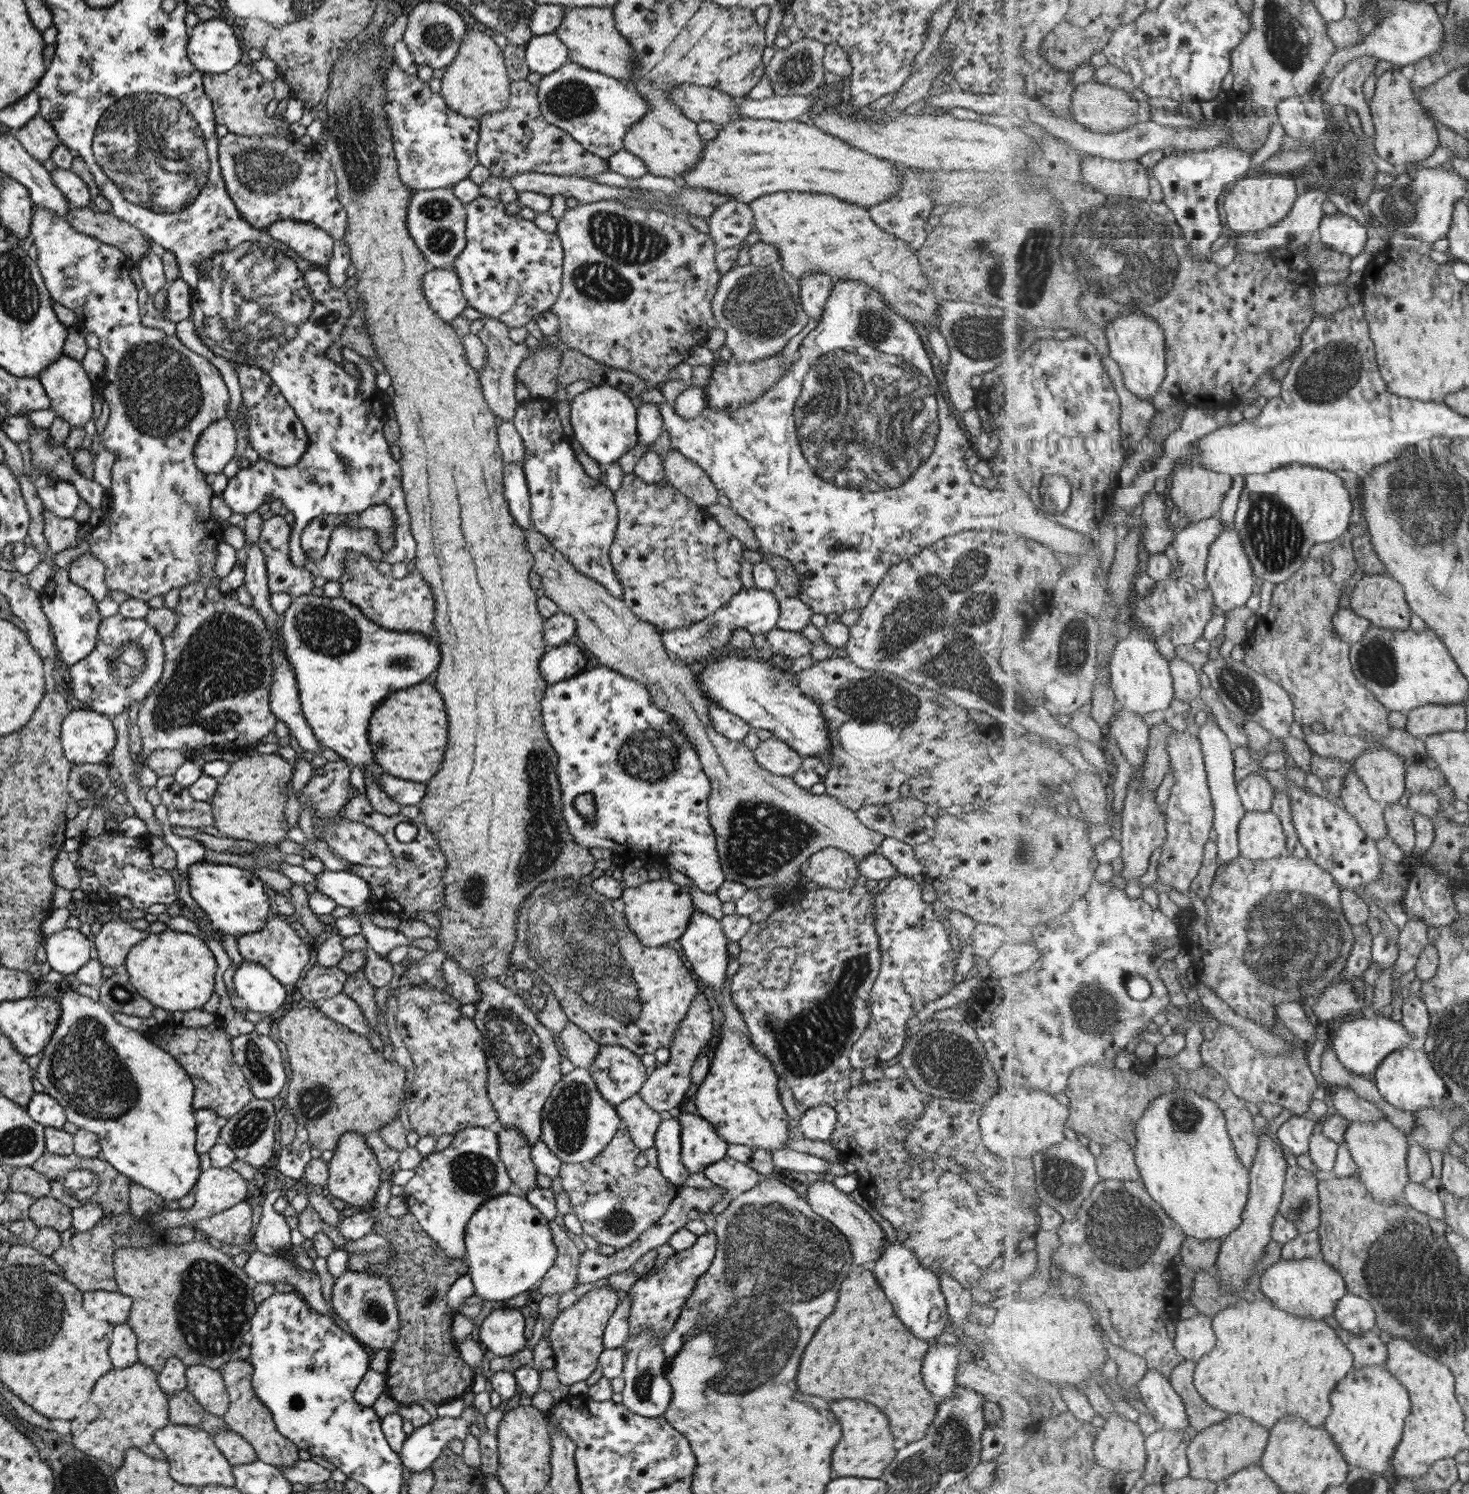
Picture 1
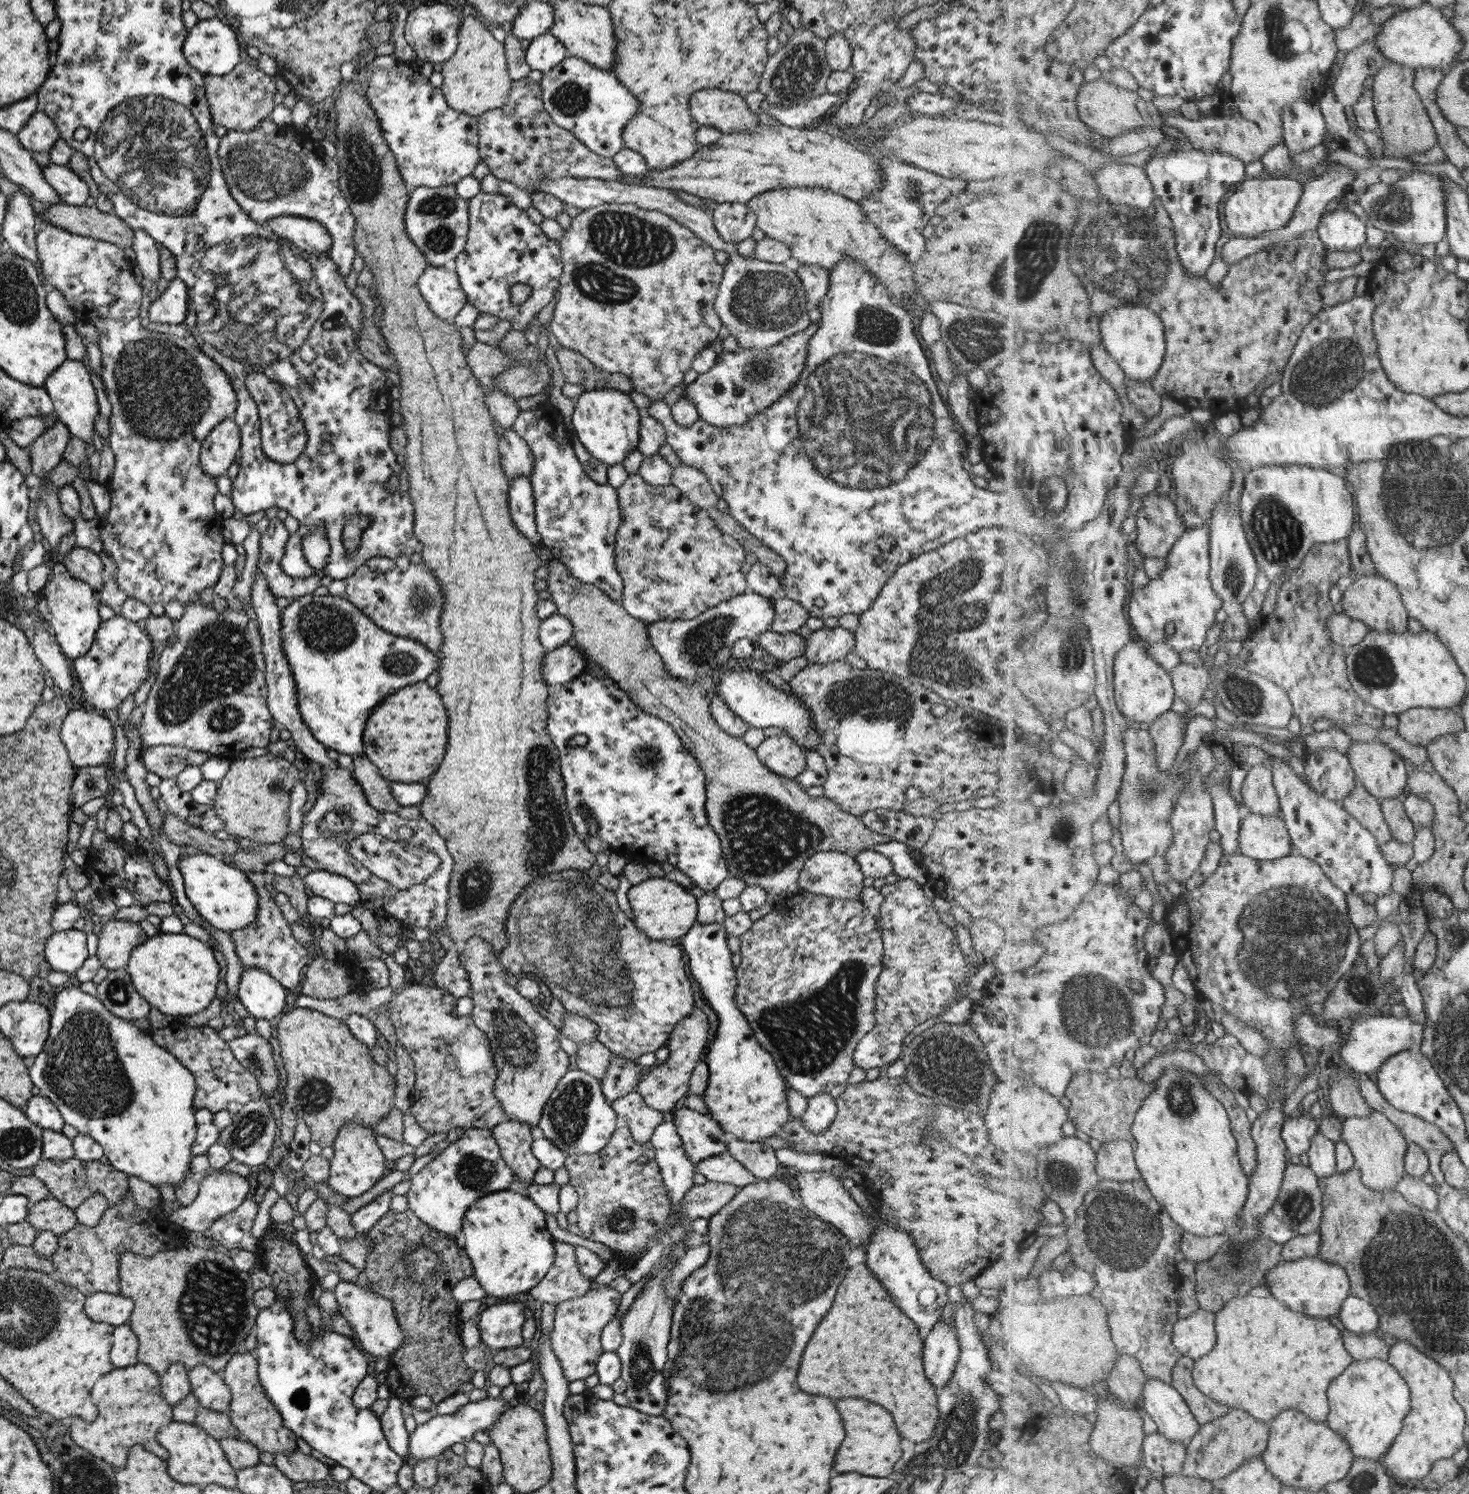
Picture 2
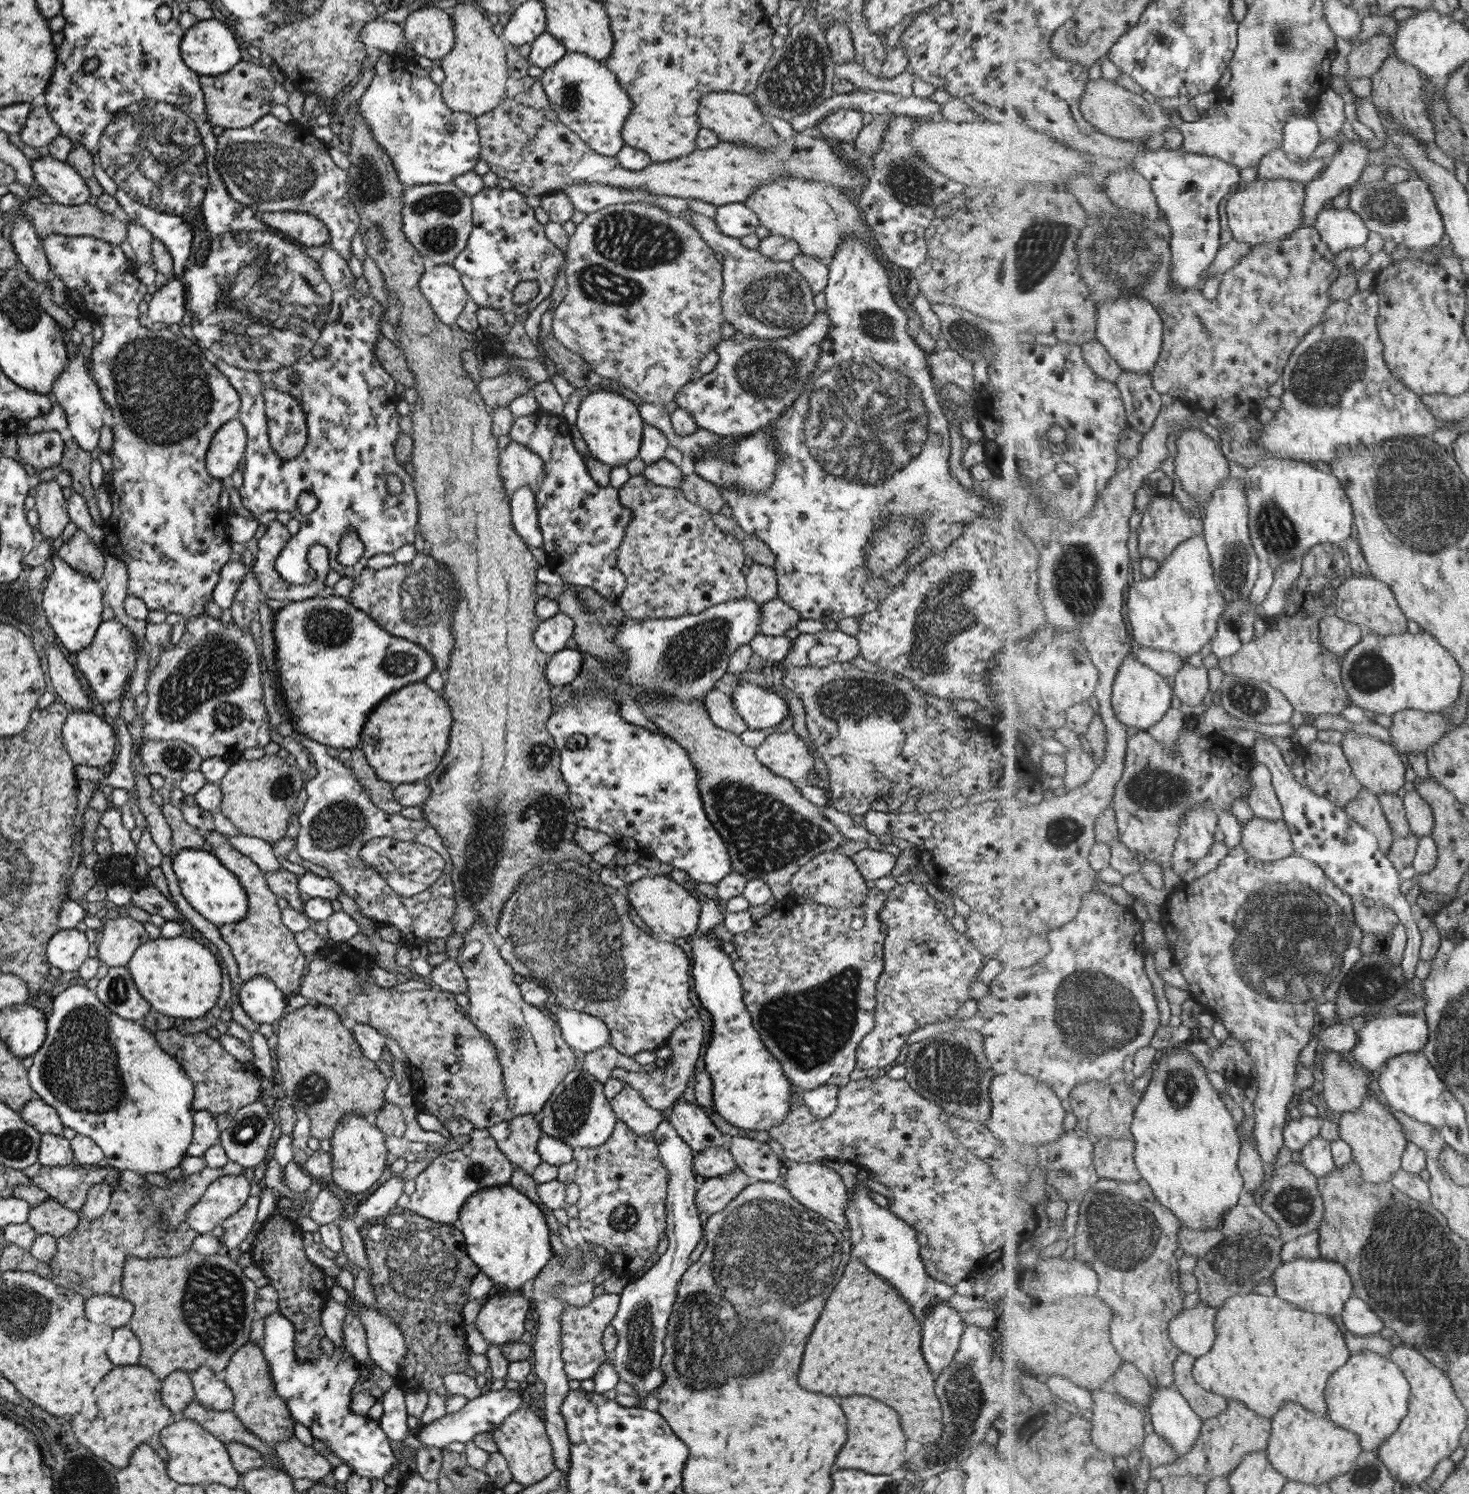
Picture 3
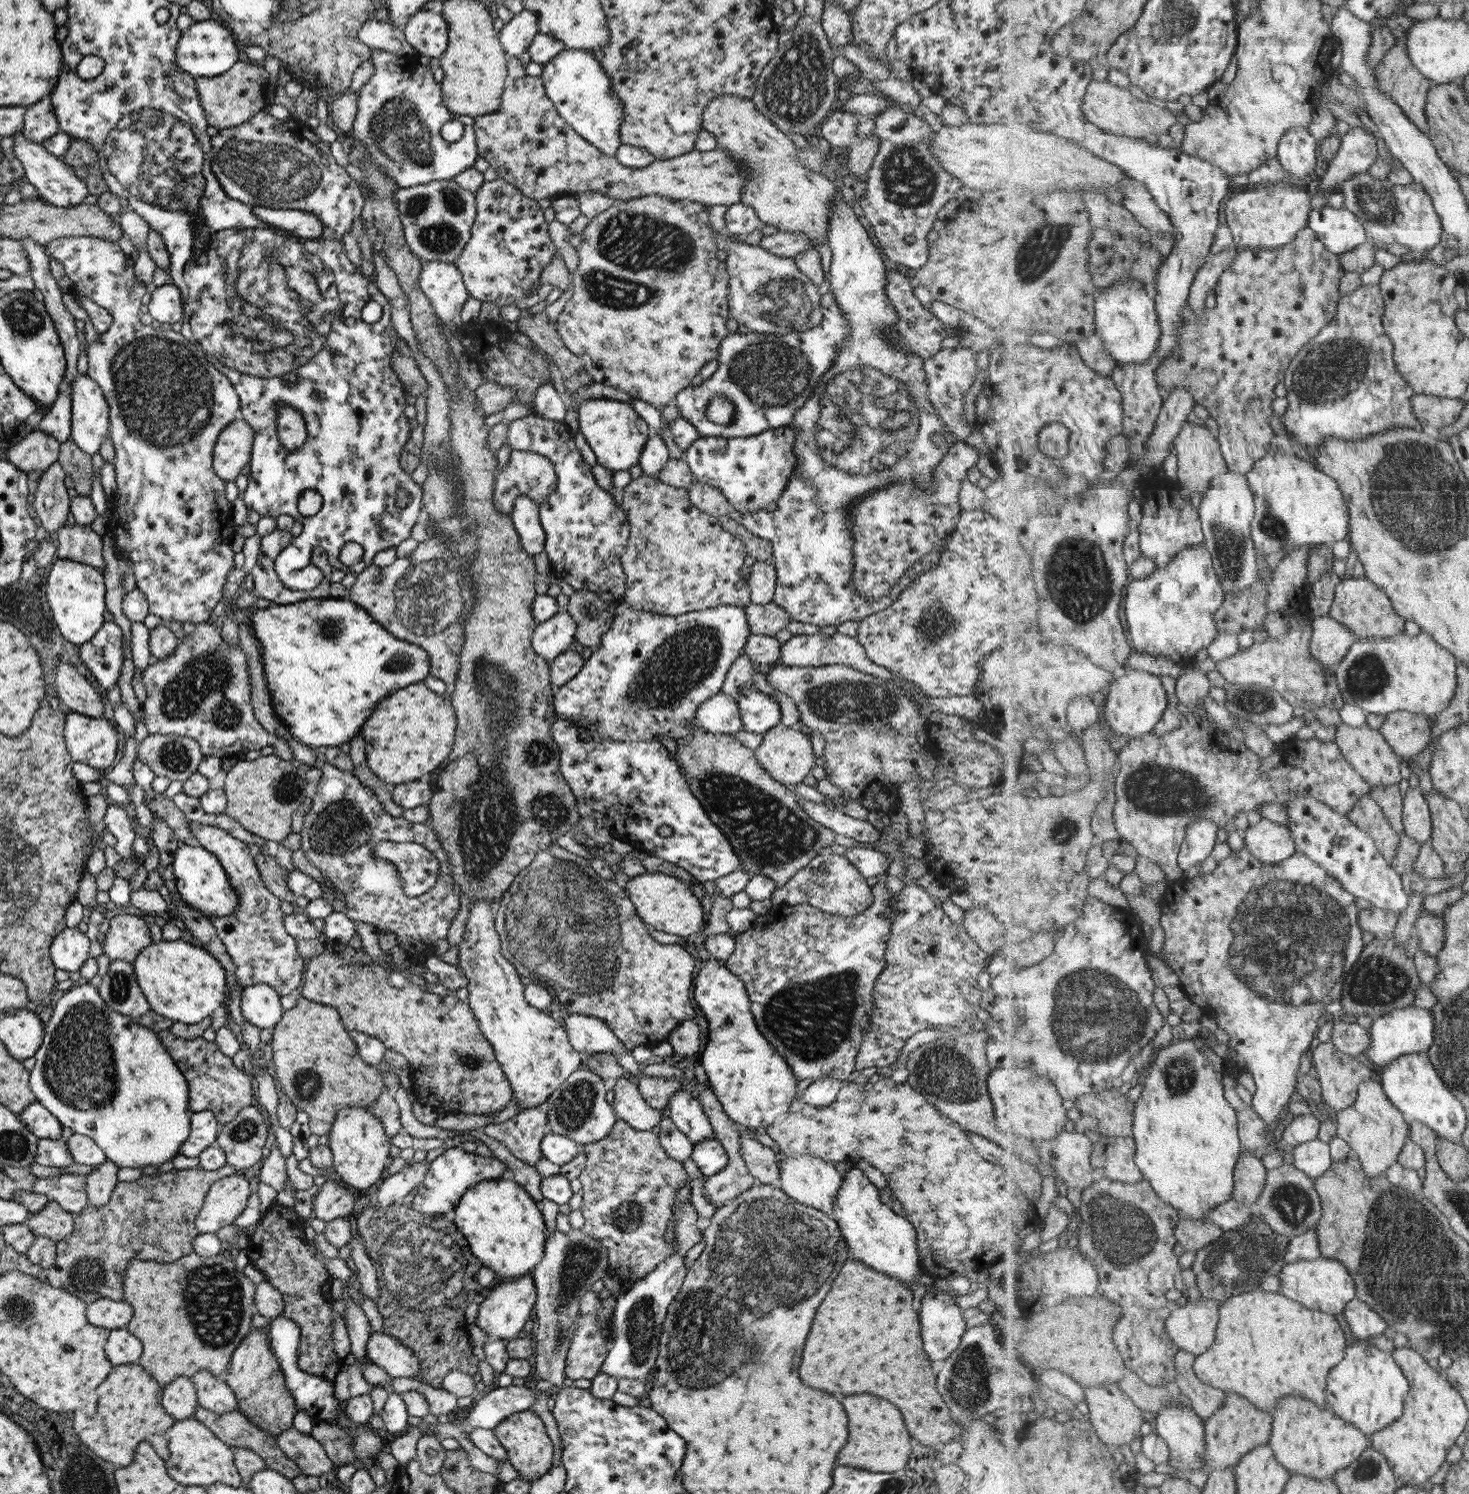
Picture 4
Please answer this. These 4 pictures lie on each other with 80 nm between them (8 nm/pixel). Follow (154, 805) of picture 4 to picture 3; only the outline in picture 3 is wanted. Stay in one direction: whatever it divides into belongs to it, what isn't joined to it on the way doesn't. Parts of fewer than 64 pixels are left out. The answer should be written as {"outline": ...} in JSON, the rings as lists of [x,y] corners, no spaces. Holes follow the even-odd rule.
{"outline":[[[163,803],[160,808],[171,833],[171,844],[180,849],[197,849],[209,851],[210,846],[204,841],[203,832],[187,824],[181,811],[171,803]]]}

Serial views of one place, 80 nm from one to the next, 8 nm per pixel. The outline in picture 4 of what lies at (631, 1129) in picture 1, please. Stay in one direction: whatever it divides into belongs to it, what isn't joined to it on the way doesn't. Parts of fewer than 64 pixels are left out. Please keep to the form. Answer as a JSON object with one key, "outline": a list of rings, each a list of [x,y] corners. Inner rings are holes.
{"outline":[[[621,1075],[611,1084],[614,1094],[611,1106],[617,1119],[639,1130],[656,1130],[662,1111],[649,1107],[640,1095],[637,1083]]]}

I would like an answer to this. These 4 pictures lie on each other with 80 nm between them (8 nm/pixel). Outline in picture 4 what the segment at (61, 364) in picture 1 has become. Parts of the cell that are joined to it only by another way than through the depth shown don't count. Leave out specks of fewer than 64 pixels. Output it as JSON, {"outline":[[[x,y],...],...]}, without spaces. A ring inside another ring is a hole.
{"outline":[[[78,374],[71,387],[71,434],[79,450],[95,454],[108,436],[108,404],[94,380]]]}

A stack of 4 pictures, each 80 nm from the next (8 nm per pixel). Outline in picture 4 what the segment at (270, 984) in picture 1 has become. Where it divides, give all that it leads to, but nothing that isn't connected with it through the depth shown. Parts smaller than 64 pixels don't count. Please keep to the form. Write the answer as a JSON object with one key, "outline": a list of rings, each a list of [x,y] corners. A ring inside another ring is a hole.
{"outline":[[[245,986],[241,990],[241,1014],[249,1024],[271,1030],[284,1012],[280,998],[271,986]]]}

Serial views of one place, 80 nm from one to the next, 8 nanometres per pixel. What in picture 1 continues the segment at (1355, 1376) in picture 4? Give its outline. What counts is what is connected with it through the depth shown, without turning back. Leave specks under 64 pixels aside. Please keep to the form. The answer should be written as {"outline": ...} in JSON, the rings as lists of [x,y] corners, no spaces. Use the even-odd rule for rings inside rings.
{"outline":[[[1386,1364],[1354,1368],[1333,1389],[1332,1413],[1323,1425],[1335,1439],[1349,1466],[1382,1474],[1391,1468],[1394,1454],[1404,1436],[1406,1421],[1412,1413],[1412,1398],[1406,1387]]]}

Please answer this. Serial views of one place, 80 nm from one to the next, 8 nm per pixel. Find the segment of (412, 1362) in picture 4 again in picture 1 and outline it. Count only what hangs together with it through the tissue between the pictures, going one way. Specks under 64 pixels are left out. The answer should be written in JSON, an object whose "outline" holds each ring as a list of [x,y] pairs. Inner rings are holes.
{"outline":[[[370,1270],[359,1271],[343,1271],[341,1276],[337,1277],[333,1281],[331,1287],[331,1308],[337,1316],[337,1321],[342,1325],[347,1332],[355,1337],[370,1353],[375,1350],[381,1350],[382,1348],[389,1349],[394,1345],[399,1338],[397,1334],[397,1328],[399,1328],[399,1320],[397,1320],[397,1312],[395,1295],[390,1289],[390,1282],[386,1280],[384,1274],[374,1274]]]}

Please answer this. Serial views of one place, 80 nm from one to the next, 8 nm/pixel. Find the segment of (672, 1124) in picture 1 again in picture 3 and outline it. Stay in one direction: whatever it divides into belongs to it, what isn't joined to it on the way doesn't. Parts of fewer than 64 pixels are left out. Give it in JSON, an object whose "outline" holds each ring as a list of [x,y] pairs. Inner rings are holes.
{"outline":[[[668,1120],[661,1121],[652,1132],[659,1158],[666,1166],[668,1174],[666,1174],[666,1227],[663,1234],[667,1236],[667,1250],[663,1252],[657,1262],[654,1262],[638,1279],[633,1282],[627,1282],[622,1291],[618,1294],[618,1305],[610,1325],[616,1330],[617,1342],[613,1349],[613,1354],[608,1356],[608,1363],[612,1364],[615,1374],[618,1376],[619,1382],[625,1382],[636,1392],[639,1406],[647,1410],[656,1411],[657,1401],[652,1396],[652,1390],[655,1390],[661,1382],[663,1382],[663,1374],[660,1371],[660,1360],[663,1354],[663,1339],[665,1338],[665,1327],[673,1303],[676,1299],[676,1289],[681,1275],[687,1270],[690,1255],[699,1242],[701,1228],[698,1212],[694,1205],[694,1189],[697,1186],[693,1178],[692,1155],[690,1146],[687,1146],[683,1139],[675,1132],[673,1125]]]}

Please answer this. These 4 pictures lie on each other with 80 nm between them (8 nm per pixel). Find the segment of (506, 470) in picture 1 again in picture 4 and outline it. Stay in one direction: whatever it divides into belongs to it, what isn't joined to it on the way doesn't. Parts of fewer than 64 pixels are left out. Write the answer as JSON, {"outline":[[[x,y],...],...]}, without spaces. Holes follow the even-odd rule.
{"outline":[[[520,495],[513,501],[510,520],[517,532],[521,549],[533,559],[544,548],[544,533],[538,522],[538,505],[531,498]]]}

